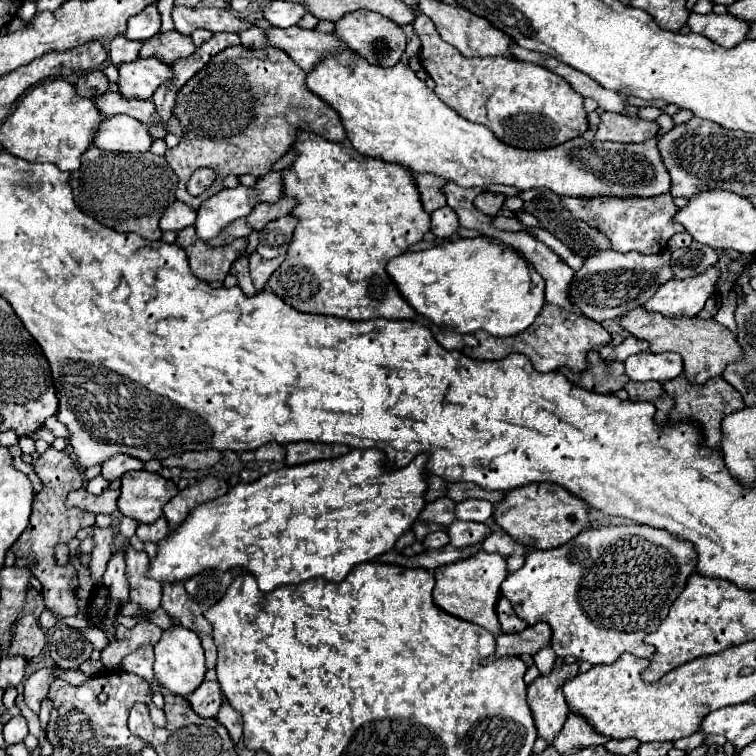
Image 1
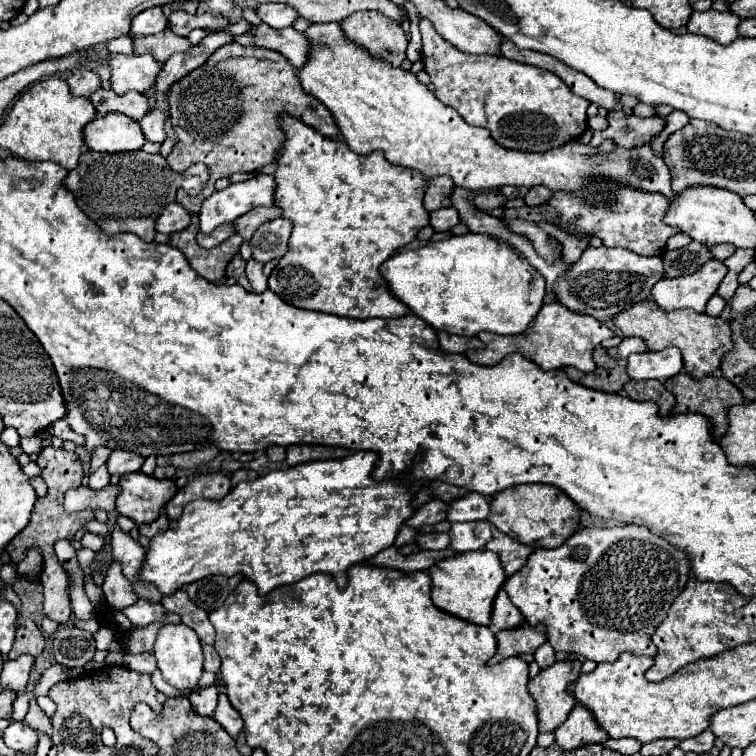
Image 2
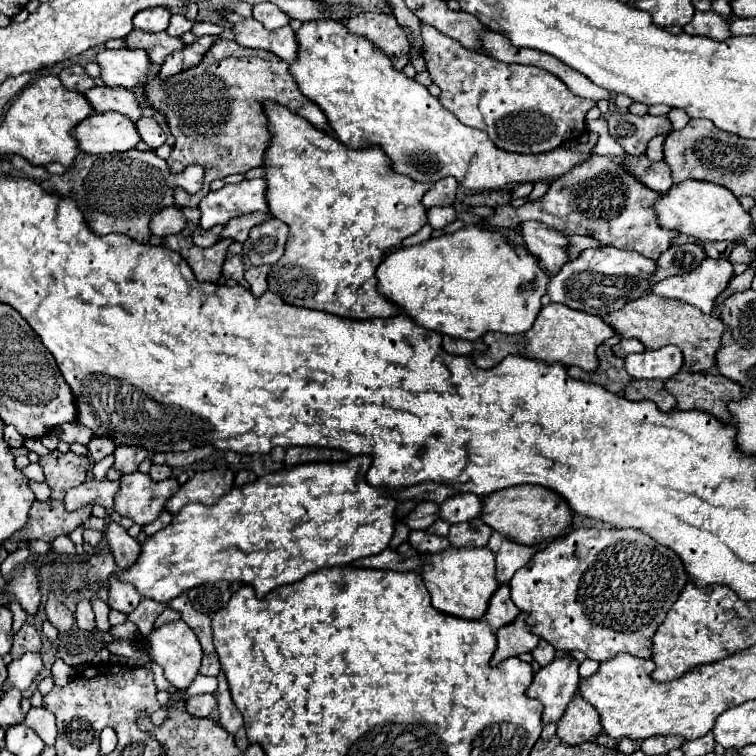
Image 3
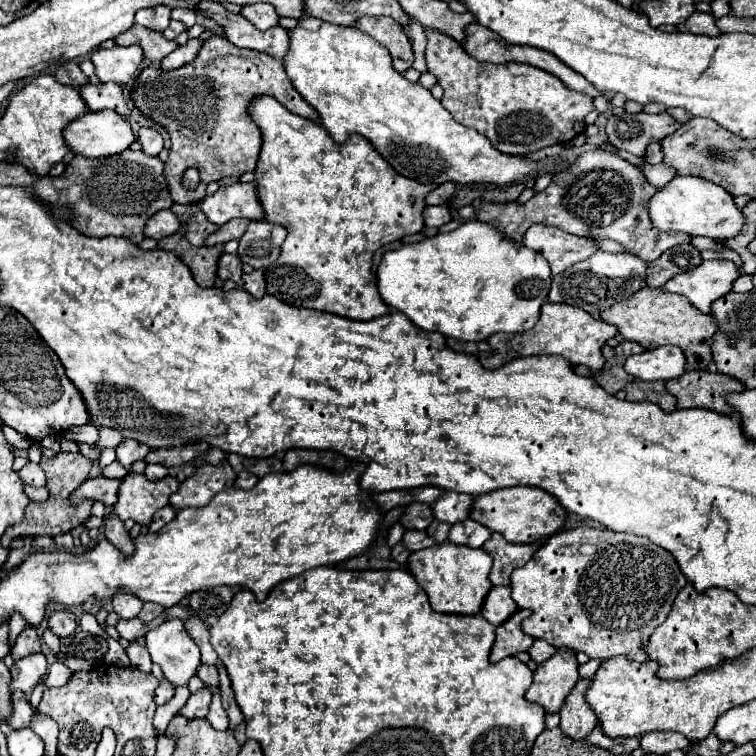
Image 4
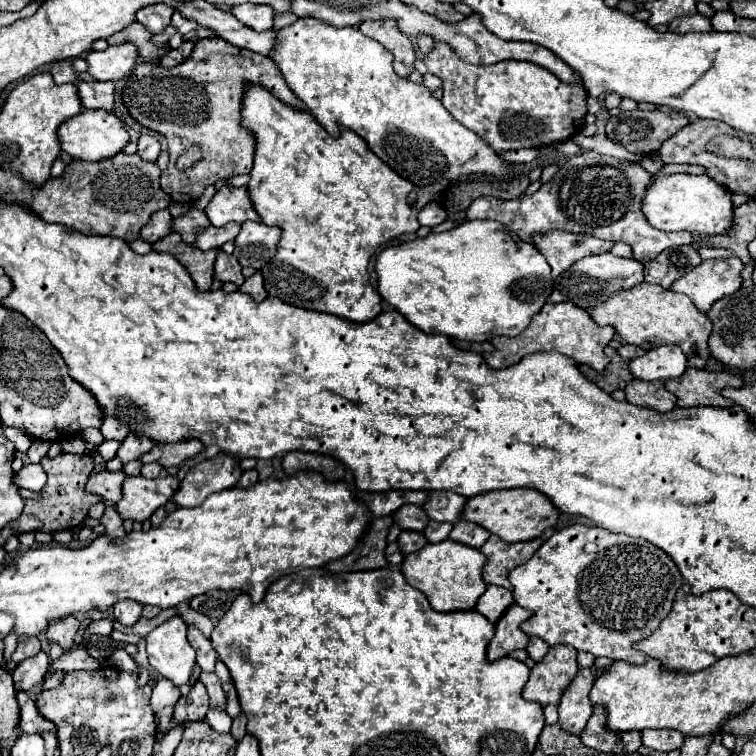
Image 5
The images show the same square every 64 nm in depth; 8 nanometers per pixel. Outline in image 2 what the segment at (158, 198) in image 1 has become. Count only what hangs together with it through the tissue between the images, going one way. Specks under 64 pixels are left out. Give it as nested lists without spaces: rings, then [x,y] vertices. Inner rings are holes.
[[[84,150],[78,166],[64,178],[64,186],[74,194],[80,210],[96,222],[102,232],[132,232],[144,242],[154,240],[156,216],[160,216],[160,212],[174,202],[180,182],[180,174],[176,174],[160,154],[146,154],[142,150],[126,154]]]

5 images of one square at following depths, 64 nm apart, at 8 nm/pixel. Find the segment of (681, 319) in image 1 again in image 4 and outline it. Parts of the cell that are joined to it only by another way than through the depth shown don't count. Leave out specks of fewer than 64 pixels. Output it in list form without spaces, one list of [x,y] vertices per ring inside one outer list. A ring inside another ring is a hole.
[[[642,288],[624,302],[614,302],[600,312],[600,320],[614,324],[624,340],[638,342],[640,346],[658,348],[664,344],[676,344],[686,356],[688,370],[706,370],[712,360],[712,336],[716,332],[716,320],[710,314],[702,314],[682,294],[670,294],[662,288]]]

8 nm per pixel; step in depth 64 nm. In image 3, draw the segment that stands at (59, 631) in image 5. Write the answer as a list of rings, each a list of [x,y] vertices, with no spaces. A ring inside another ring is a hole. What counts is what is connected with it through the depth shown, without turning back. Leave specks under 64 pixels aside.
[[[50,592],[50,598],[46,602],[46,616],[48,616],[48,622],[58,630],[58,632],[68,632],[72,630],[72,626],[76,624],[74,622],[74,614],[64,606],[60,604],[56,592]]]

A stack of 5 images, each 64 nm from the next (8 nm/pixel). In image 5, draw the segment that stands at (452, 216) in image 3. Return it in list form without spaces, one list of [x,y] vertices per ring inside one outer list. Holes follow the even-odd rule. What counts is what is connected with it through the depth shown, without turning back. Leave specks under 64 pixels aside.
[[[430,202],[424,210],[420,210],[418,212],[418,222],[422,224],[422,226],[436,226],[436,224],[440,224],[440,222],[444,222],[446,220],[446,212],[444,212],[444,208],[440,206],[440,204],[436,204],[436,202]]]

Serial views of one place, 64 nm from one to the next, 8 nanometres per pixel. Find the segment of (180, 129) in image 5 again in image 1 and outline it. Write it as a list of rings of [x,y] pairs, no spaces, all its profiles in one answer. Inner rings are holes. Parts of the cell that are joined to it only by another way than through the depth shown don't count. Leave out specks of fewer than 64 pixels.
[[[230,46],[198,70],[184,88],[178,90],[172,110],[184,128],[184,136],[178,146],[164,154],[170,168],[180,178],[176,198],[198,210],[206,198],[222,190],[224,176],[252,174],[260,178],[268,174],[272,164],[290,150],[298,130],[314,132],[330,142],[344,142],[346,132],[338,114],[306,88],[304,76],[306,72],[298,68],[286,52],[272,46],[258,50]],[[200,166],[212,168],[216,180],[200,196],[190,196],[186,192],[186,182]]]

